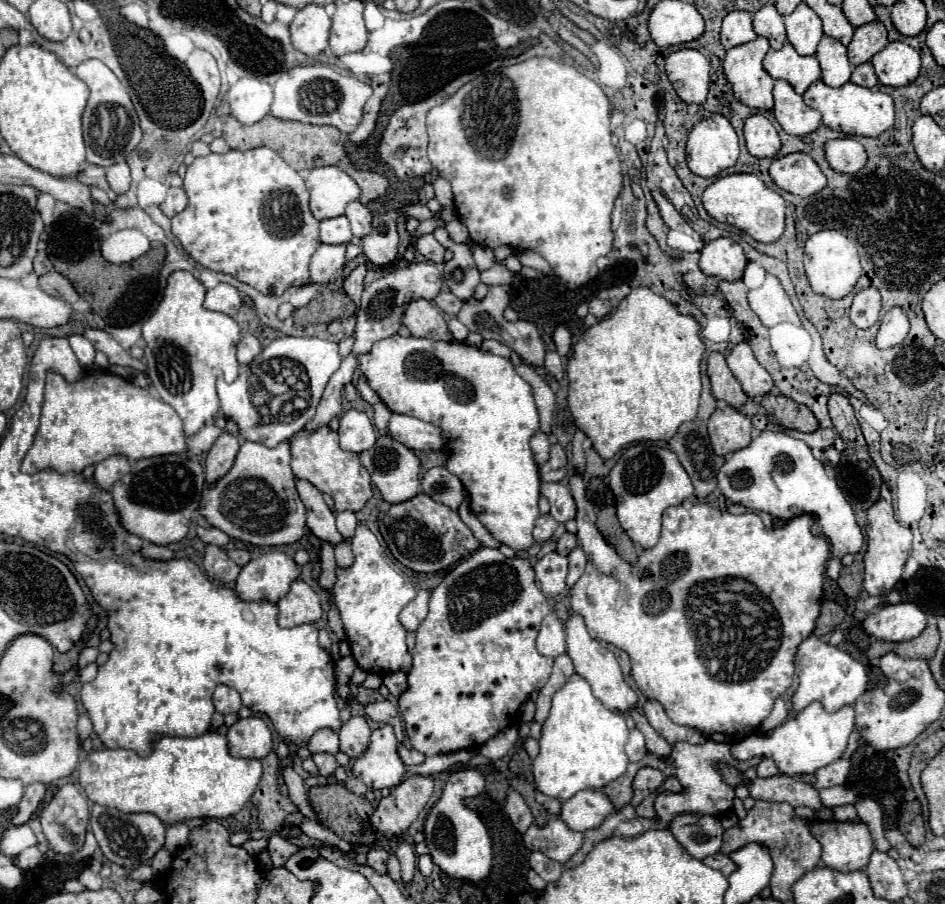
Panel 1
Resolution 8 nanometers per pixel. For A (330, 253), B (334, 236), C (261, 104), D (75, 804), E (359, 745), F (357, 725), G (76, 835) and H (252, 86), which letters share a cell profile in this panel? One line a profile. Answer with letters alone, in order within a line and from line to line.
A
B
C H
D G
E F

